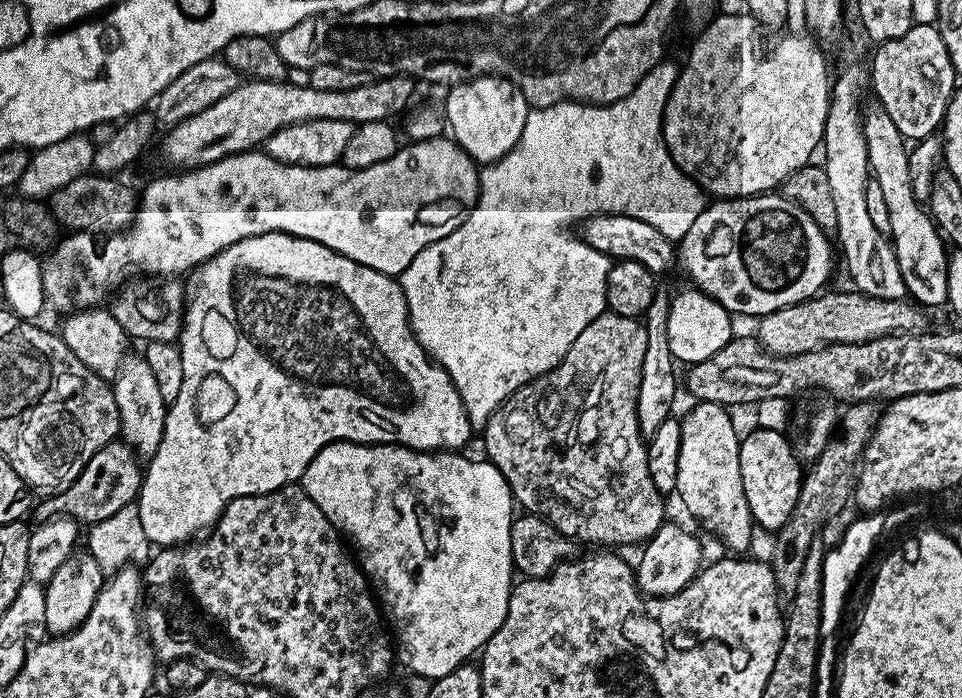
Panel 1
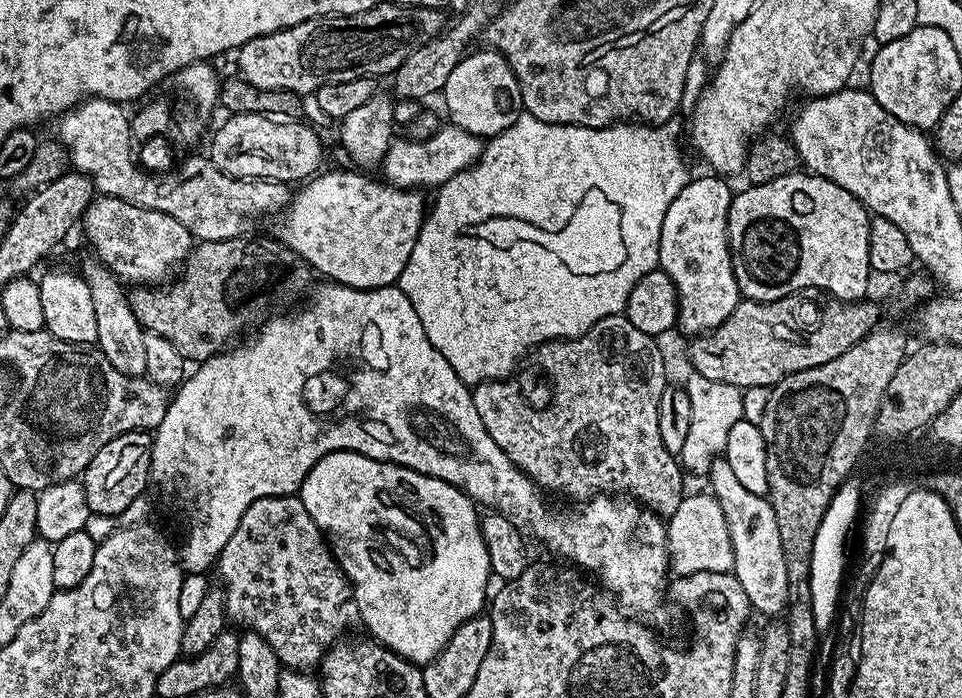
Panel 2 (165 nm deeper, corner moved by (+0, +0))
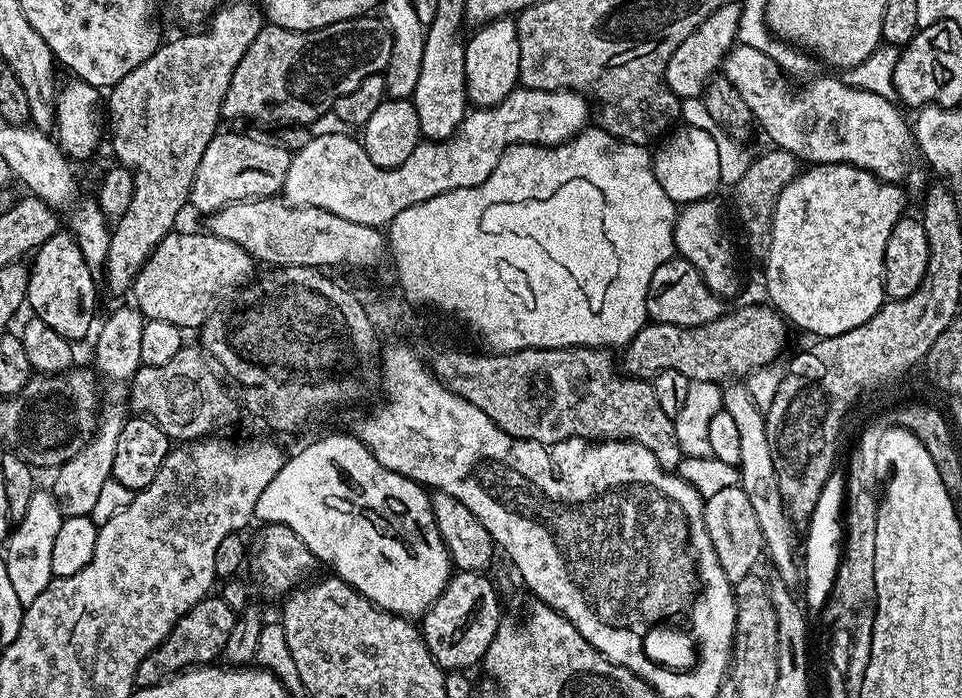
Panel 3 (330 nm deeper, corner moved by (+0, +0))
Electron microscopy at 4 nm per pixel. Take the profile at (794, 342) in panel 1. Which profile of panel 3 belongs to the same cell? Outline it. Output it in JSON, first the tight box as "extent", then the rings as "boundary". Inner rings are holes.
{"extent":[623,304,790,383],"boundary":[[[748,304],[736,313],[725,311],[714,322],[693,328],[649,322],[623,349],[623,371],[638,380],[651,381],[662,370],[678,370],[690,382],[717,383],[732,382],[754,370],[767,368],[781,359],[780,351],[790,328],[775,308],[764,304]]]}

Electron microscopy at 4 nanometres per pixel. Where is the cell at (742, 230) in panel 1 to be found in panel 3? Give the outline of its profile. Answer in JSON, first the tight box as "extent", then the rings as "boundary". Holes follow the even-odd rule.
{"extent":[764,164,905,338],"boundary":[[[818,164],[808,166],[801,171],[799,176],[793,178],[782,190],[778,202],[774,206],[772,227],[766,233],[768,240],[768,253],[764,256],[764,288],[768,291],[767,299],[771,307],[775,308],[789,325],[801,328],[804,332],[813,332],[813,337],[823,338],[846,334],[846,330],[854,330],[854,326],[862,326],[862,322],[870,322],[874,314],[886,302],[884,294],[884,259],[886,258],[886,242],[890,238],[890,230],[905,215],[904,191],[899,184],[889,184],[887,180],[879,180],[872,172],[855,168],[849,164]]]}

